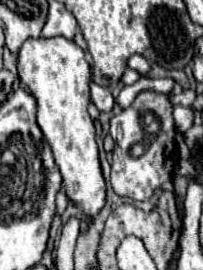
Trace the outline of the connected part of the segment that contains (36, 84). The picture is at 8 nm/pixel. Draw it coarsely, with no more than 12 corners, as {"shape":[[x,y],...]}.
{"shape":[[27,39],[17,71],[37,101],[69,201],[105,205],[91,65],[75,41]]}

